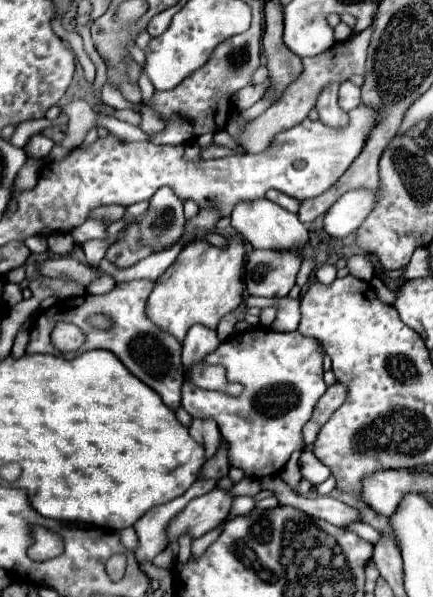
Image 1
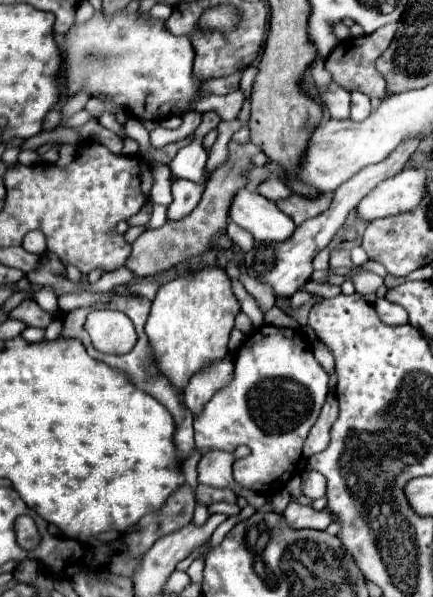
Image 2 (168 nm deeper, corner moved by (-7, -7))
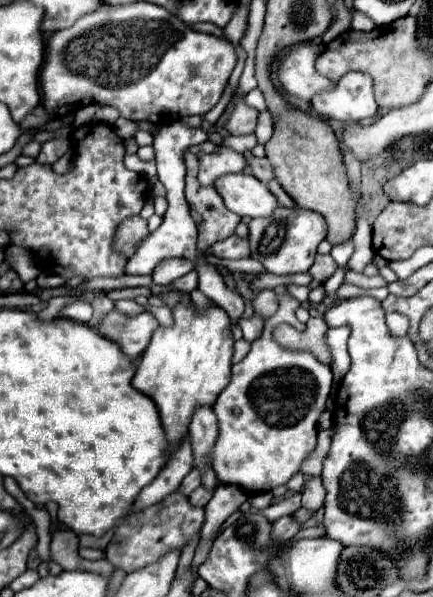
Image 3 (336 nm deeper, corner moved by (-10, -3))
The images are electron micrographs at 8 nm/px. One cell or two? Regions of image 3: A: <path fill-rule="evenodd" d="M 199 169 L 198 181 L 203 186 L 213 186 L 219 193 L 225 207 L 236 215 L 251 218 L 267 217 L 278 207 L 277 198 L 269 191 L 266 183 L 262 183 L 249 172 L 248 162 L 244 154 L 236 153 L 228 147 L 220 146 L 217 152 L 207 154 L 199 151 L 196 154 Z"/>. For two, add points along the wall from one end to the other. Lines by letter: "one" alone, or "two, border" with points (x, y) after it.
A: two, border (247, 169), (238, 172), (226, 172), (212, 185)

